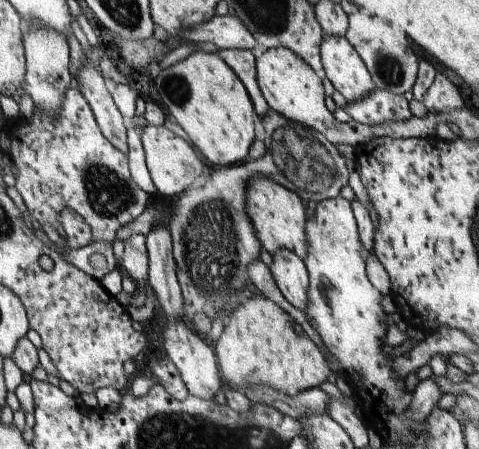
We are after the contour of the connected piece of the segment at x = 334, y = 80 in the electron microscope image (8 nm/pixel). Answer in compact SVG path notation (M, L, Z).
M324 34L320 58L328 80L349 102L366 98L375 84L365 62L346 36Z

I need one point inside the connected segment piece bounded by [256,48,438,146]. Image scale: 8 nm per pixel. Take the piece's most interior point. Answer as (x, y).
(290, 87)

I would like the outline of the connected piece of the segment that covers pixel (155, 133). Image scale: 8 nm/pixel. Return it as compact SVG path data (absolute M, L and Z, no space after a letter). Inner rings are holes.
M146 125L141 134L142 146L145 154L146 166L148 167L151 179L156 190L162 196L181 195L182 192L198 180L198 176L204 170L202 160L198 158L196 150L184 140L184 138L170 132L165 125Z

